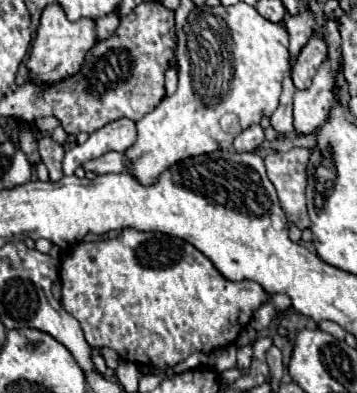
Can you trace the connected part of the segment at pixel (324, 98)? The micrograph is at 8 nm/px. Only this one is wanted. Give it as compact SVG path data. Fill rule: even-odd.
M329 19L327 23L327 43L329 43L329 61L321 65L319 73L313 79L313 85L305 91L295 91L293 99L293 127L301 135L315 133L319 125L327 119L331 99L333 99L333 83L337 77L341 51L339 51L339 31L337 23Z

